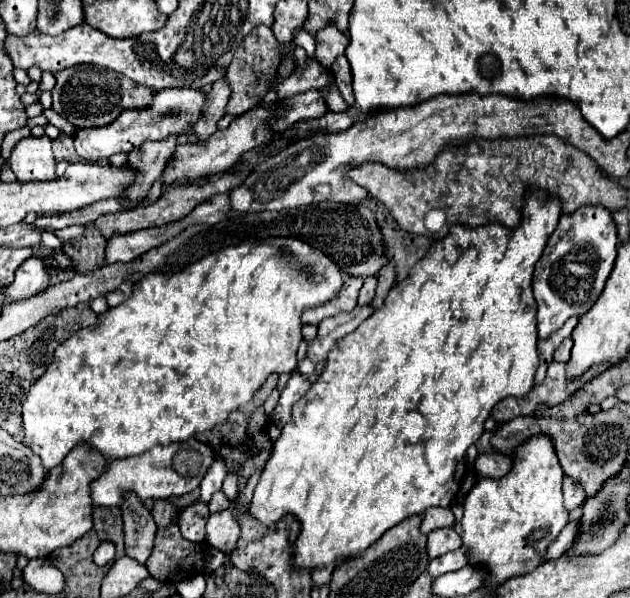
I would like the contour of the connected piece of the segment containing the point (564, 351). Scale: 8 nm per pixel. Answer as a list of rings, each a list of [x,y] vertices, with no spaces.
[[[565,339],[559,349],[555,351],[555,361],[561,361],[561,363],[567,363],[569,357],[571,357],[571,347],[573,347],[573,339]]]

